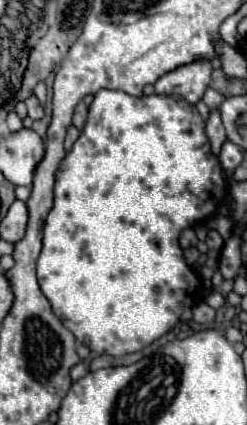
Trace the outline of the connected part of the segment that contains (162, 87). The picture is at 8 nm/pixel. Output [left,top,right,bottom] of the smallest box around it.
[155,61,211,103]

